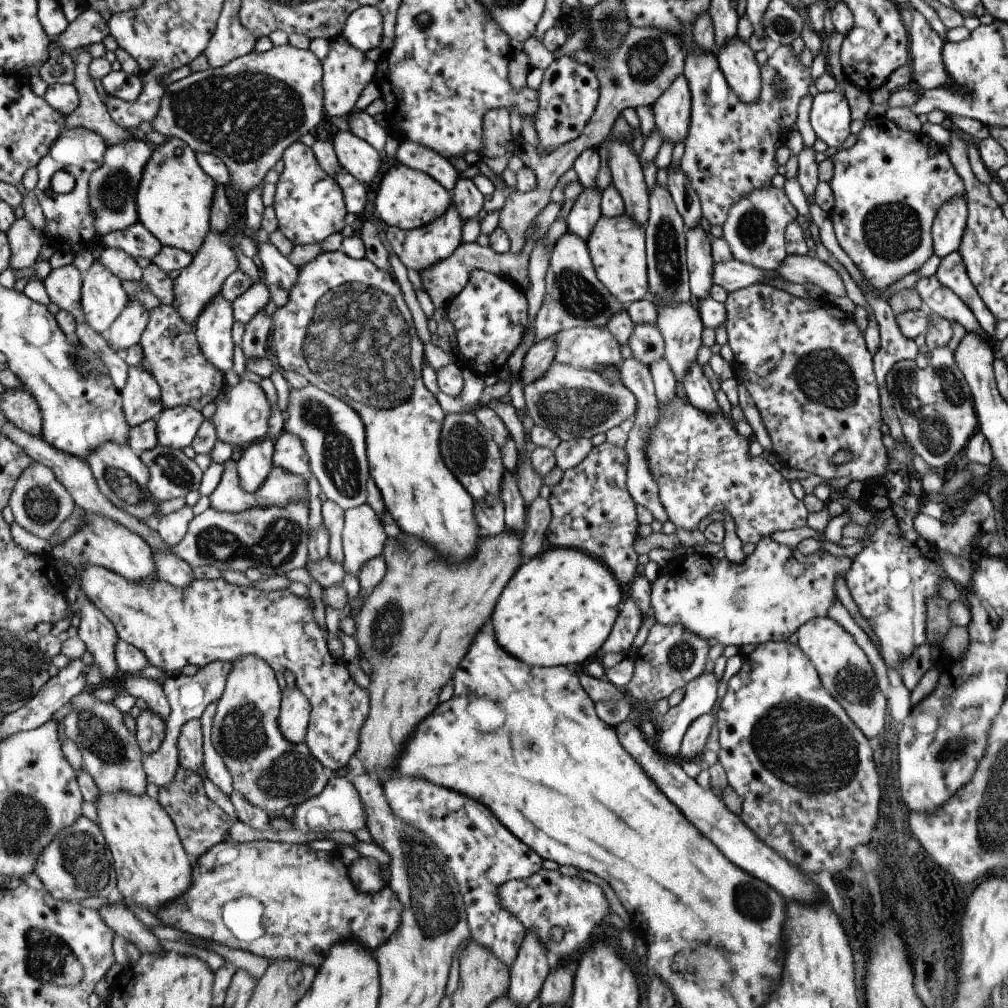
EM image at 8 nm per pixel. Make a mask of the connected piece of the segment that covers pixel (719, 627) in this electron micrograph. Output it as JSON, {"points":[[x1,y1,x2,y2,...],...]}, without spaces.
{"points":[[769,537,759,539,754,545,753,552,745,555,739,564,695,553,672,557,659,569,650,586,650,603,656,622,662,625,679,623,685,630,704,638,708,646,720,644,723,648,729,645,739,648,746,644,756,646,769,641,787,641,807,620,827,614,837,600,833,582,848,571,852,563,849,557,835,557,823,549,801,554,795,547,780,545]]}

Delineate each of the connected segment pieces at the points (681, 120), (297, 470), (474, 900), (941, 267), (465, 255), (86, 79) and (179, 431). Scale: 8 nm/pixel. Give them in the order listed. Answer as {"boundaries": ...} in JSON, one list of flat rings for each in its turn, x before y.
{"boundaries":[[[682,74,673,79,673,82,665,88,651,107,654,116,654,128,659,130,662,142,669,140,675,144,684,140,690,121,690,92,686,78]],[[283,432,273,441,272,466,295,475,307,476,308,458,301,441]],[[415,777,386,778,381,785,392,813,427,835,448,860,464,900,470,938,509,968,526,930,502,908,497,889,508,880,533,875,541,869,542,858,516,839,486,806,469,797]],[[953,251,944,256,940,260,934,275,944,287,949,288,955,296,958,296,963,301,963,304,969,308,973,316,978,320,982,332,992,340,996,318,983,304,975,287,971,284,965,265,958,252]],[[531,223,526,228,524,234,525,244,521,252,513,254,511,251,497,254,491,247,482,247,476,241,470,243,459,243,459,246,446,259,440,260,438,263,432,264,426,270,419,271,422,290,427,293,434,308,437,306,445,306,457,295,468,281,468,273,473,269,481,269,488,273,502,277,506,281,511,282,516,288,522,291,528,288,528,256,534,247,534,228,535,223]],[[83,51,74,58,76,79,73,86,76,86,79,92,79,106,73,114,65,117,65,129,79,127,91,129,103,136,107,146,119,144,127,139,135,139,113,120,107,105,99,98,95,79,90,73,93,59,93,55,88,51]],[[193,406,165,408,158,416,158,439,161,445,182,449,192,446,205,416]]]}

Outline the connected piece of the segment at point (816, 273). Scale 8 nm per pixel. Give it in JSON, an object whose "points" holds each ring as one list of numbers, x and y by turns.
{"points":[[786,254,774,272,787,282,816,284,825,292,824,300,830,296,845,296,845,288,837,272,816,257]]}

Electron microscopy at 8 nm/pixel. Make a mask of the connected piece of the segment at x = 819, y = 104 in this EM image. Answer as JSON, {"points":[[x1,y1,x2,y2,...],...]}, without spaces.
{"points":[[839,90,817,93,812,98,809,122,817,139,829,148,842,148,850,140,850,108]]}

